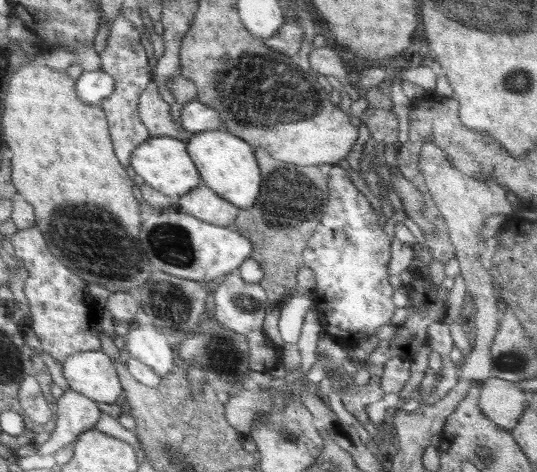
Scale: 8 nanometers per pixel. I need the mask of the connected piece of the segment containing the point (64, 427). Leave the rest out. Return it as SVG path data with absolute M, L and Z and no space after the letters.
M72 389L57 399L56 408L58 421L54 433L36 450L39 456L54 456L64 446L75 443L86 430L94 429L103 416L94 400Z

